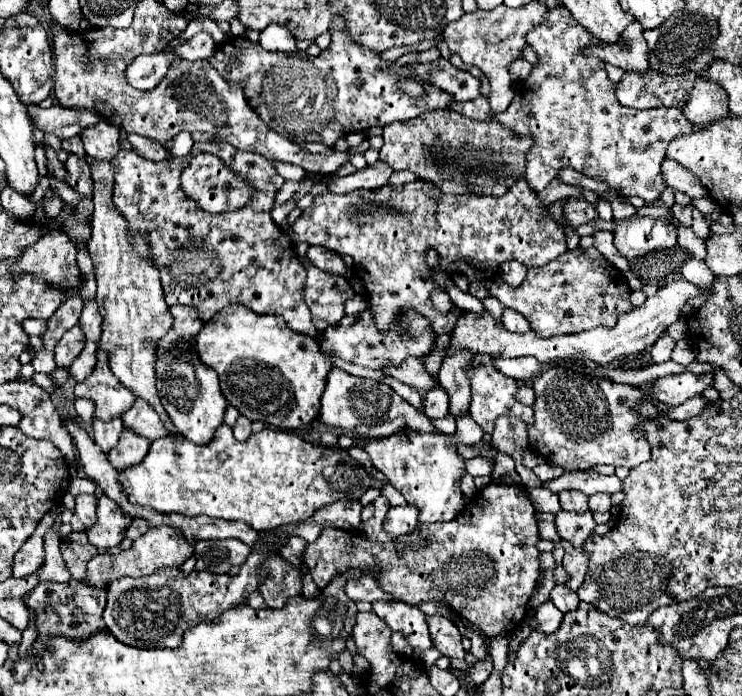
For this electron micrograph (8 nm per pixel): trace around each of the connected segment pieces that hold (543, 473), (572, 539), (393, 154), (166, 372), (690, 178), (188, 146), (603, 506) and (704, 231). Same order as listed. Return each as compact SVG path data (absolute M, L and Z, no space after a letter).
M541 463L537 467L533 467L533 473L545 483L545 481L551 481L551 479L557 479L563 475L563 469L561 467L555 467L551 463Z
M559 511L555 515L555 527L561 539L567 539L575 547L581 547L585 539L589 539L591 531L595 529L595 519L591 511Z
M453 109L425 111L425 115L419 115L417 119L389 123L383 127L383 139L385 145L379 151L379 159L383 159L393 171L407 169L415 173L417 179L425 179L441 193L451 195L505 195L509 179L525 179L525 155L533 145L533 139L517 139L513 131L505 131L505 127L501 127L493 117L487 121L475 121Z
M169 329L161 343L157 343L155 371L159 399L177 431L193 443L209 443L217 427L223 423L227 401L221 395L217 373L211 367L205 367L205 363L201 363L195 349L195 339L179 337L173 329Z
M665 159L663 167L661 167L663 179L669 187L673 187L675 191L685 193L691 199L701 199L705 197L705 187L701 185L701 181L697 181L695 175L691 175L685 167L681 167L679 163L675 163L673 159Z
M179 133L179 135L173 137L173 141L163 143L163 147L169 153L169 157L185 157L185 155L191 153L193 143L195 141L193 141L193 137L189 133Z
M595 493L595 495L589 497L589 509L591 509L593 513L595 513L595 511L599 511L599 513L611 511L611 507L613 507L611 497L605 495L605 493Z
M693 211L693 233L699 237L699 239L707 239L707 235L709 235L709 223L705 221L705 217L703 217L703 213L701 211Z

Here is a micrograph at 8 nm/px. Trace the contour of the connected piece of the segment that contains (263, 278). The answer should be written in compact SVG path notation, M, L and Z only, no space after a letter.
M229 145L229 157L237 157L237 175L249 179L253 187L257 187L257 195L241 211L225 211L225 213L205 213L199 207L195 207L193 201L179 189L179 177L181 171L185 169L185 159L167 159L153 163L149 159L143 159L135 151L125 151L119 149L119 153L111 159L111 167L115 173L115 185L113 185L113 203L115 207L123 213L123 217L129 221L129 231L131 233L143 233L149 237L149 245L153 251L153 259L157 269L161 271L161 283L165 291L165 301L169 305L193 305L199 311L201 321L209 321L217 311L221 311L227 305L245 305L255 313L273 313L281 315L285 323L297 331L315 337L315 327L311 323L309 307L303 301L303 287L305 287L305 277L307 271L301 267L299 257L289 243L287 235L279 231L275 221L271 219L271 207L275 199L275 191L285 183L281 175L273 169L271 161L257 153L247 153L247 151L237 151L235 147Z

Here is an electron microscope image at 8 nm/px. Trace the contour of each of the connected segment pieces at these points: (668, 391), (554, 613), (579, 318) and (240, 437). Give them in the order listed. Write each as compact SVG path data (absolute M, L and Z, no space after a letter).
M681 373L681 375L669 375L663 379L653 381L651 393L659 403L665 403L669 407L681 405L691 397L697 397L703 393L703 389L713 385L713 375L695 375L695 373Z
M551 601L543 603L541 607L537 607L535 615L537 615L537 621L539 621L539 629L543 633L557 631L557 627L561 625L561 619L563 619L563 613Z
M595 247L573 249L543 267L527 269L527 277L519 287L509 287L501 279L487 283L491 297L497 297L505 307L519 311L541 337L579 333L597 325L613 327L621 313L631 311L631 289L625 275L613 267Z
M239 417L237 423L233 425L233 435L237 441L245 441L251 435L251 421L245 417Z

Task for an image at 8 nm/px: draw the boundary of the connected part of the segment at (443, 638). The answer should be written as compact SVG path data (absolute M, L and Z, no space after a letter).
M431 615L427 617L429 633L433 645L449 659L465 659L465 649L461 645L461 633L459 629L443 615Z

